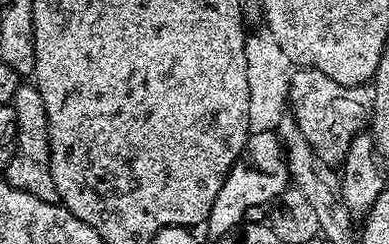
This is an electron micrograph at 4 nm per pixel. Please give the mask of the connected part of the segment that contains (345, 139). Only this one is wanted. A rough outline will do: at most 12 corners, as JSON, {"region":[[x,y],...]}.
{"region":[[297,69],[288,110],[340,165],[373,117],[373,88]]}

